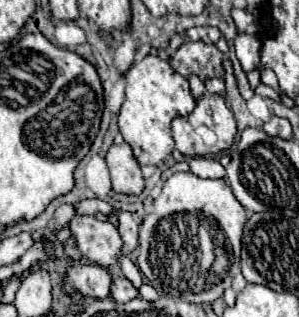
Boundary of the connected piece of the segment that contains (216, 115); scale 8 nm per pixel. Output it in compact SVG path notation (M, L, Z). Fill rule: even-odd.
M205 94L195 110L187 116L179 116L171 122L171 132L175 138L175 146L181 154L185 156L205 156L205 154L217 154L217 152L225 152L233 146L235 140L235 118L233 112L227 108L225 100L213 94Z

